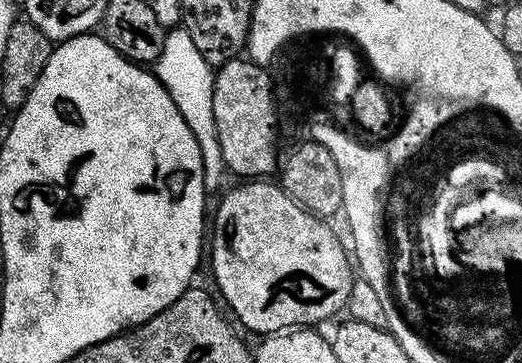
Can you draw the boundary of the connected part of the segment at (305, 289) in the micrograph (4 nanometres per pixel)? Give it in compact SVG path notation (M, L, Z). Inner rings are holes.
M249 179L244 183L237 183L233 190L217 205L217 214L211 217L211 233L213 229L213 277L217 280L216 292L225 296L227 304L233 308L233 313L253 333L260 335L272 335L282 331L288 331L294 327L317 327L320 321L333 317L337 312L346 308L349 300L349 290L353 288L354 274L349 274L349 257L345 254L343 246L337 242L337 237L328 229L326 222L320 217L308 213L304 207L287 196L280 184L269 179Z

